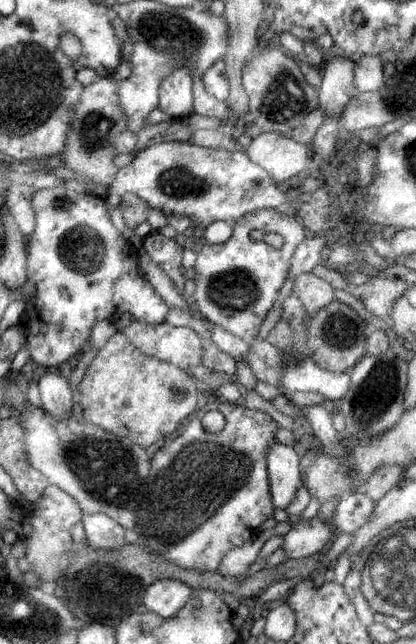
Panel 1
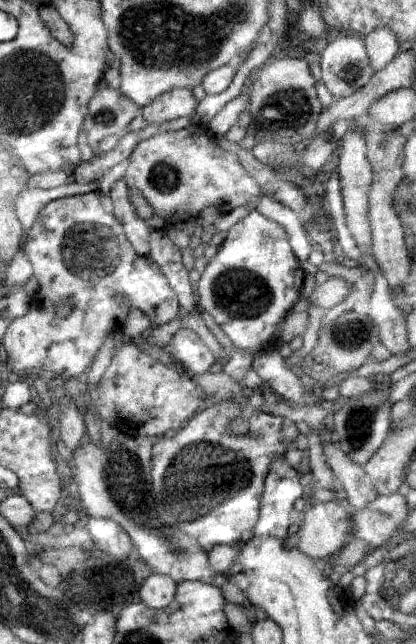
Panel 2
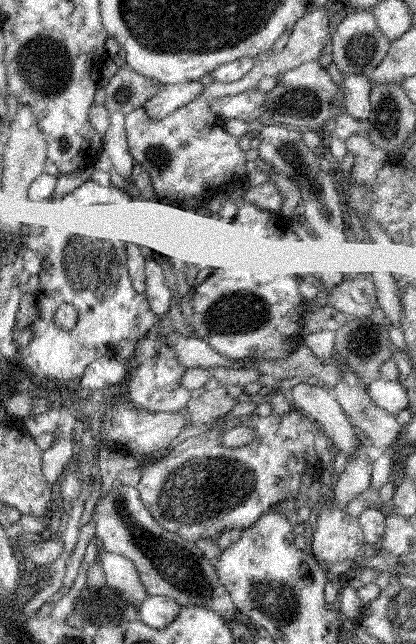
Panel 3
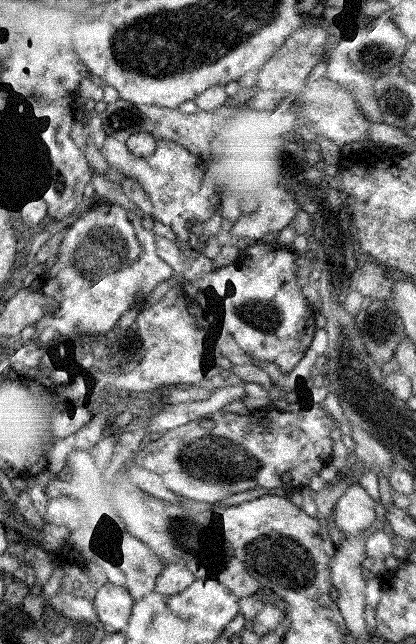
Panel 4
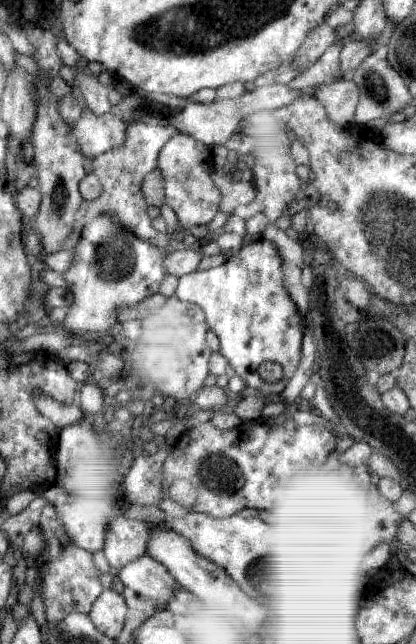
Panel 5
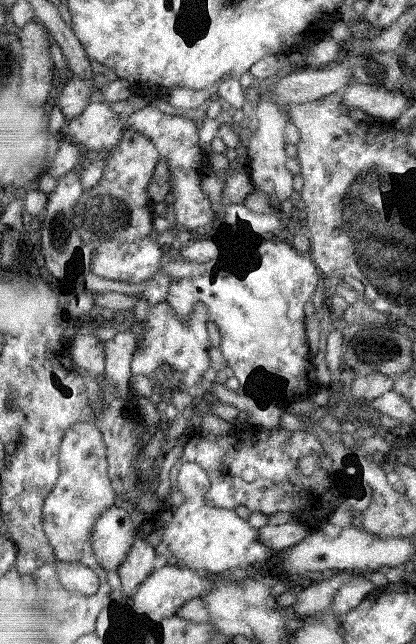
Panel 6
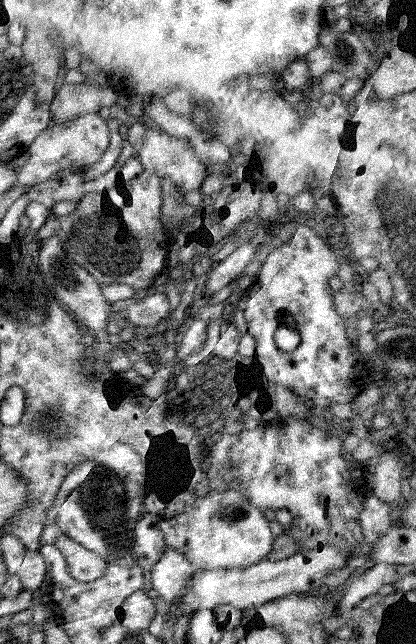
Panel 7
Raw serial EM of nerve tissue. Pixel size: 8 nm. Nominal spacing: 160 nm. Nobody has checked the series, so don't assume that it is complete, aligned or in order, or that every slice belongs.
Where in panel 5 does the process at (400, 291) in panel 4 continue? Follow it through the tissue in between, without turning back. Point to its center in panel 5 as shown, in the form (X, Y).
(412, 379)

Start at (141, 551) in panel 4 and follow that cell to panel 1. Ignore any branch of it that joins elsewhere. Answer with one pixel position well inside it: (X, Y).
(102, 532)

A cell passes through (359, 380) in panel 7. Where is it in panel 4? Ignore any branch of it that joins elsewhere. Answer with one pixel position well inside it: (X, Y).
(258, 303)

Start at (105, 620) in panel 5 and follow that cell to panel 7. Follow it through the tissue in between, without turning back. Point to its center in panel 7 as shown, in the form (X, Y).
(138, 609)

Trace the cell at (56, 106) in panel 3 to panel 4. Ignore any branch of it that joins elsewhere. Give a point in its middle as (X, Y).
(42, 79)

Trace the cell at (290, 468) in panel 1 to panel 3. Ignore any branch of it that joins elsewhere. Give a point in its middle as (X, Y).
(281, 589)

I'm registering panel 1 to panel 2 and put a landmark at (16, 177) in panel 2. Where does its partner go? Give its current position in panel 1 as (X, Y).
(15, 176)

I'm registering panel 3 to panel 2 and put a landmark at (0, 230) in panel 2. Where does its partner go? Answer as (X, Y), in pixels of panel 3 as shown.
(2, 232)

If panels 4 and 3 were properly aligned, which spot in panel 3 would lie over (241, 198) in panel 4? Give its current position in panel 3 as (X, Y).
(239, 174)

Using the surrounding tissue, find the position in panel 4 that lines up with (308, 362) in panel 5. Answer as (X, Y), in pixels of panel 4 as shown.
(320, 358)

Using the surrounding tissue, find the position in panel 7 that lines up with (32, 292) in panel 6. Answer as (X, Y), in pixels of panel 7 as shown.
(30, 302)

